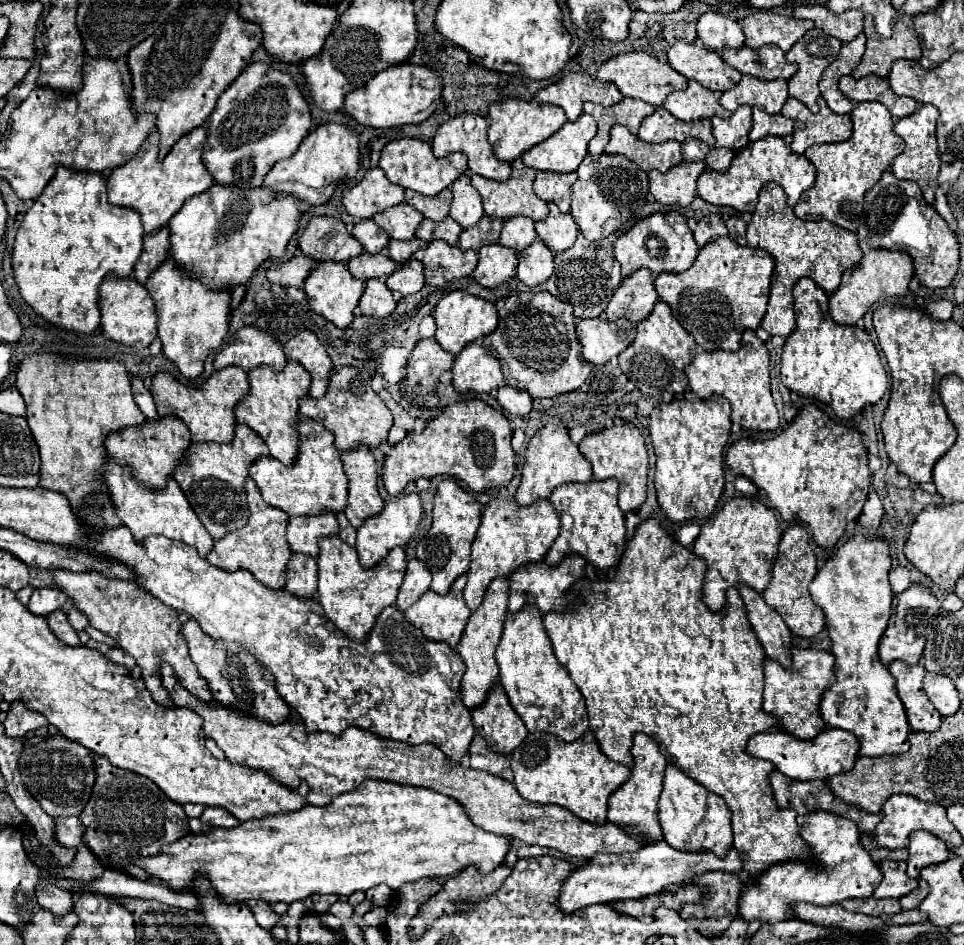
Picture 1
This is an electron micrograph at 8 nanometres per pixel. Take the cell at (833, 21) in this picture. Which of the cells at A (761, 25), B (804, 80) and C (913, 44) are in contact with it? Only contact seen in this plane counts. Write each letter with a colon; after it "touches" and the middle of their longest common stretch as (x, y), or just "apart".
A: touches (803, 19)
B: touches (827, 33)
C: touches (862, 22)

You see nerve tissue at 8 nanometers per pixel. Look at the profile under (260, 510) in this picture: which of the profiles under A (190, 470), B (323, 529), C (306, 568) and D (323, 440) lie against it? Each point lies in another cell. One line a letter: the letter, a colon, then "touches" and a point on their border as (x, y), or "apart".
A: touches (247, 515)
B: touches (285, 534)
C: touches (284, 569)
D: touches (264, 500)

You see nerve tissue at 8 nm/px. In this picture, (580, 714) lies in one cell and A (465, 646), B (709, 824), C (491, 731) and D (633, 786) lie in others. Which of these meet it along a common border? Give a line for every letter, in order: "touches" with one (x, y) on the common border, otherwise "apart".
A: touches (497, 645)
B: apart
C: touches (513, 707)
D: apart

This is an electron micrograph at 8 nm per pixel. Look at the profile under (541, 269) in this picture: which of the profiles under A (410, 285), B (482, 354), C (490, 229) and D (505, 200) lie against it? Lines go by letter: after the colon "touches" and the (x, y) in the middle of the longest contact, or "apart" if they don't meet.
A: apart
B: apart
C: apart
D: apart

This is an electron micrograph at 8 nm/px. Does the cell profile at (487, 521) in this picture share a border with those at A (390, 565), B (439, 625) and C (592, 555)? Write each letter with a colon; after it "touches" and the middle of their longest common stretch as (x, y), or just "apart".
A: apart
B: touches (463, 595)
C: touches (559, 526)

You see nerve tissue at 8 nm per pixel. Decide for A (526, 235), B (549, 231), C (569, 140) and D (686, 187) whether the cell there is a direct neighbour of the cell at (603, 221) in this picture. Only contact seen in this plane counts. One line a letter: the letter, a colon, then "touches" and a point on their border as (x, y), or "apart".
A: apart
B: touches (574, 220)
C: touches (581, 161)
D: touches (648, 185)

